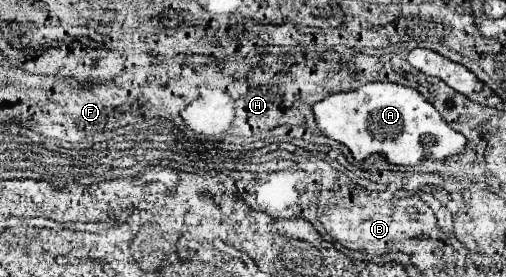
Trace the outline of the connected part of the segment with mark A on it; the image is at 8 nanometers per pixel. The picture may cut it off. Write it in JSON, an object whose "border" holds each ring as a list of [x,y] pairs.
{"border":[[[366,83],[354,91],[332,93],[314,103],[312,113],[318,129],[346,145],[354,159],[382,153],[390,163],[416,165],[424,159],[446,159],[466,145],[464,135],[454,131],[422,93],[396,83]]]}

